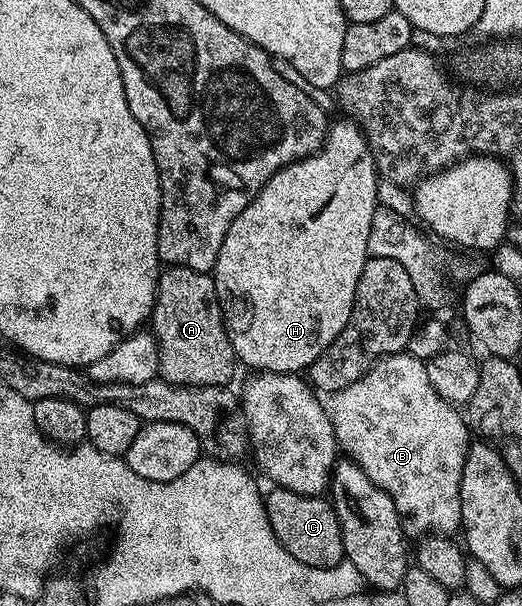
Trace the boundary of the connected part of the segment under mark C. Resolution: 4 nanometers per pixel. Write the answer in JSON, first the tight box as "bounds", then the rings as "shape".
{"bounds":[265,487,344,567],"shape":[[[275,487],[265,495],[269,525],[281,541],[283,548],[297,561],[314,567],[332,567],[344,562],[341,525],[337,521],[334,506],[326,498],[317,495],[298,495],[284,487]]]}

